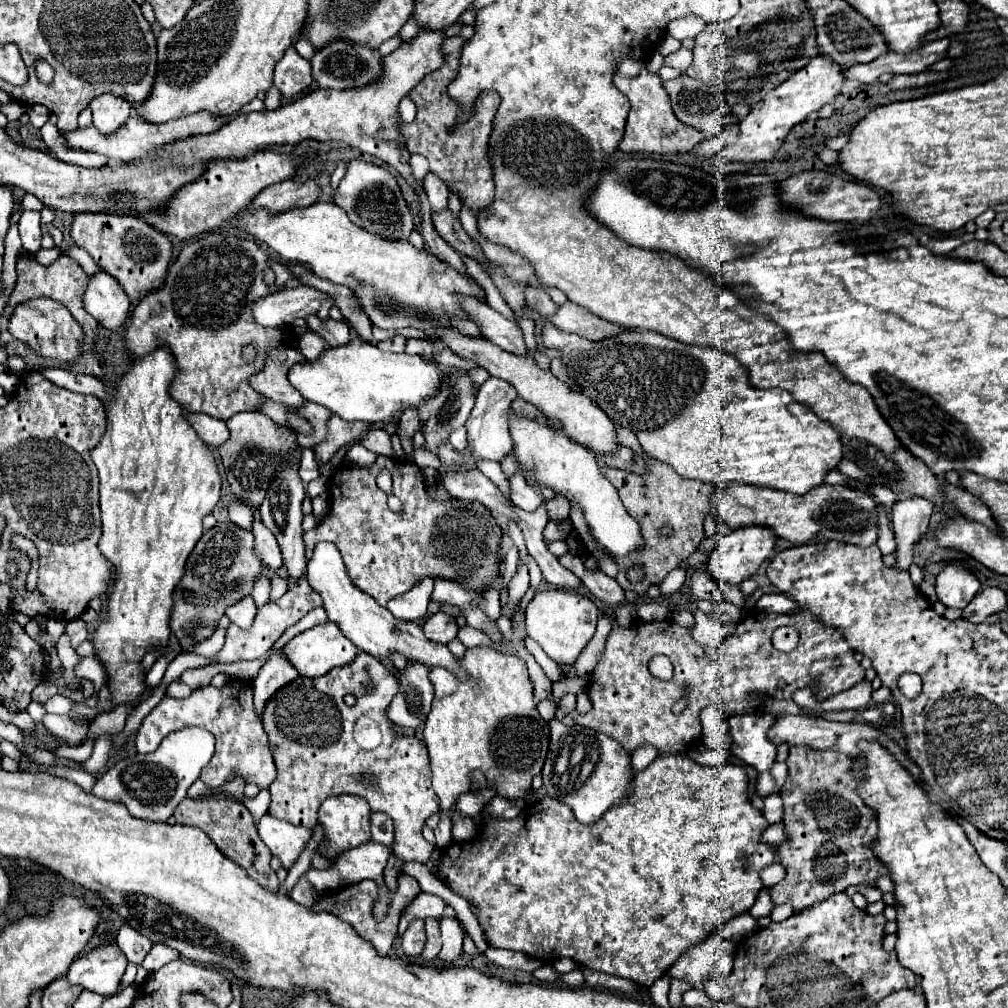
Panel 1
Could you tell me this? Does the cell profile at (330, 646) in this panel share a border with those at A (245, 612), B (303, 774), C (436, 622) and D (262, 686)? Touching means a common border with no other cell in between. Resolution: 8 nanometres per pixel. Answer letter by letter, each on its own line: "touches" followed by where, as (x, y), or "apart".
A: apart
B: touches (331, 668)
C: apart
D: touches (290, 661)

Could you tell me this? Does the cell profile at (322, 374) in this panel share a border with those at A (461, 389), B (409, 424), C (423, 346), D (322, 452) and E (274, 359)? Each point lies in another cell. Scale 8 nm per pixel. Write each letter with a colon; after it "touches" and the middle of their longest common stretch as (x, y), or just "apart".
A: touches (436, 395)
B: touches (405, 411)
C: touches (417, 353)
D: touches (351, 420)
E: touches (292, 384)

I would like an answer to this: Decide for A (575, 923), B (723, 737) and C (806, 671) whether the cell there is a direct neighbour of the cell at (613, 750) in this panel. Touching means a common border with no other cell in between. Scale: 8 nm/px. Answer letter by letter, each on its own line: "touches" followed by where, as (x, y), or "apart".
A: touches (599, 818)
B: apart
C: touches (606, 736)

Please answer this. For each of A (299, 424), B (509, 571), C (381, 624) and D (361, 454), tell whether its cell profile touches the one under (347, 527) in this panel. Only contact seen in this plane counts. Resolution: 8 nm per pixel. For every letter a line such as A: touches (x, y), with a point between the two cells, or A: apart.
A: apart
B: touches (500, 554)
C: touches (346, 570)
D: touches (361, 468)

